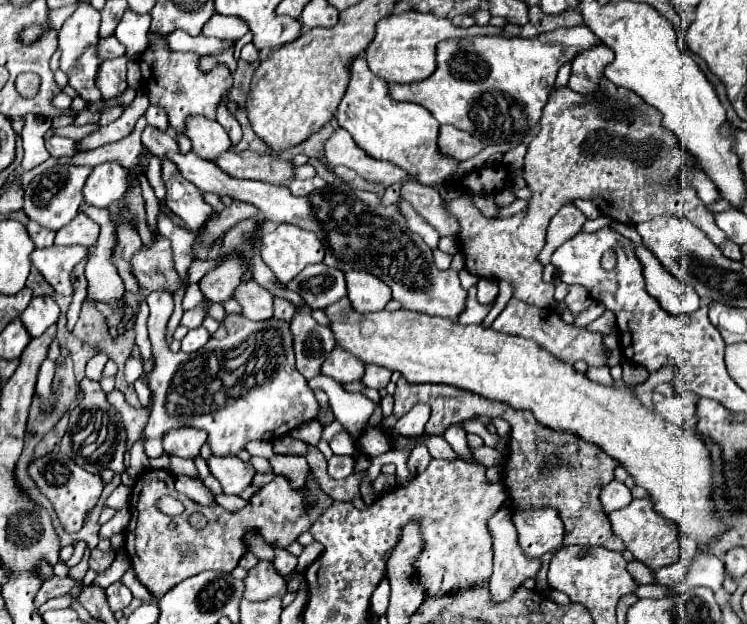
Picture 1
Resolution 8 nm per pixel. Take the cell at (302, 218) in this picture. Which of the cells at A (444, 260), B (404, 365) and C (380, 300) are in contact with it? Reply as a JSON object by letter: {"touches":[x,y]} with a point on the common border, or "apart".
{"A":{"touches":[437,266]},"B":{"touches":[429,314]},"C":{"touches":[375,276]}}

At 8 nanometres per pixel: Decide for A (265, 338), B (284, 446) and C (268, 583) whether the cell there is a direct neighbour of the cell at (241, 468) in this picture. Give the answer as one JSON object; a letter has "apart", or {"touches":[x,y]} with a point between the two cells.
{"A":{"touches":[224,455]},"B":"apart","C":"apart"}

